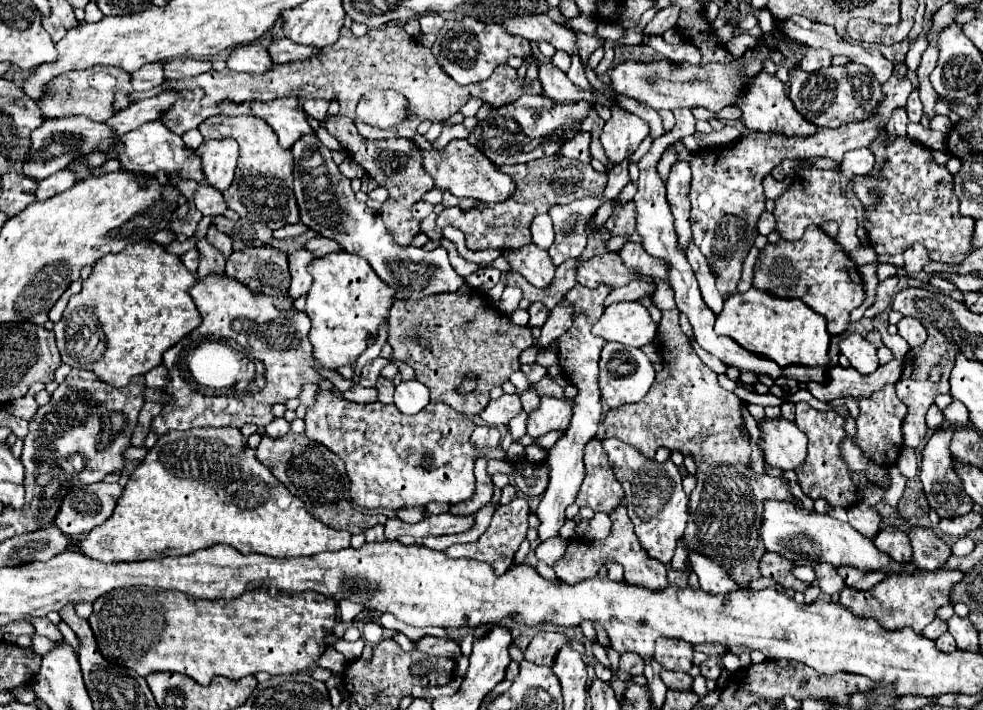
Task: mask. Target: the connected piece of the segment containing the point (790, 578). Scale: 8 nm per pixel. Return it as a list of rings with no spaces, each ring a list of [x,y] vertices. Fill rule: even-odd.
[[[766,552],[760,560],[760,572],[764,578],[774,578],[778,584],[786,586],[786,588],[792,588],[792,590],[800,590],[800,592],[806,592],[806,588],[810,586],[808,582],[802,582],[798,580],[792,570],[796,568],[794,560],[788,560],[788,558],[782,558],[780,554],[774,554],[774,552]]]

